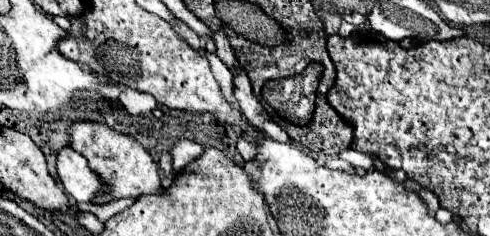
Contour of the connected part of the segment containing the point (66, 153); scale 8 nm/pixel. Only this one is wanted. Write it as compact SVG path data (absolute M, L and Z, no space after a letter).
M63 148L59 152L57 172L65 192L75 198L75 202L91 202L99 192L107 192L107 184L99 180L99 174L95 174L87 160L73 148Z

